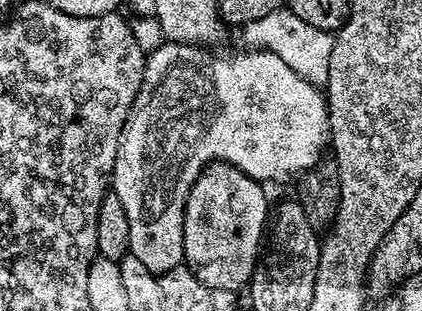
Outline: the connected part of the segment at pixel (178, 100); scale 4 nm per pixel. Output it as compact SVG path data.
M163 41L161 45L154 51L152 49L149 51L142 83L136 92L136 100L130 106L122 134L118 138L118 151L112 171L112 193L120 196L120 204L124 204L124 212L128 212L129 253L134 254L136 260L142 261L152 273L157 275L183 265L186 197L192 184L201 176L206 165L212 162L227 162L240 168L240 172L244 172L249 178L254 178L263 184L282 182L285 178L294 180L316 165L319 158L323 157L325 150L322 149L327 149L330 140L330 113L326 107L325 93L308 80L304 80L304 76L292 72L292 68L288 68L288 64L284 64L284 60L280 60L280 56L276 56L271 50L254 48L246 52L250 54L234 54L229 58L226 54L214 54L218 52L213 49L204 46L190 46L187 42Z

